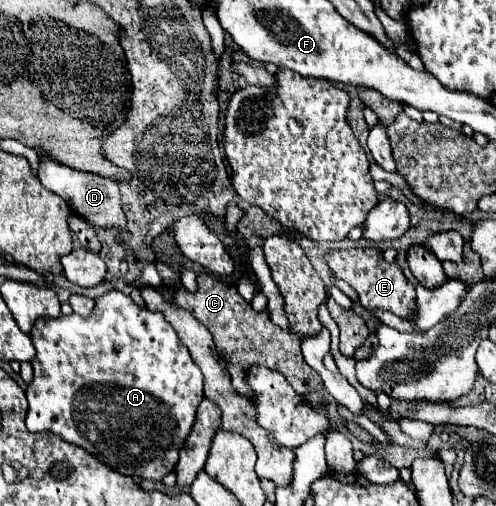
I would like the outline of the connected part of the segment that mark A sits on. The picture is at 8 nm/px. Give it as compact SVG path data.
M109 291L95 301L89 317L77 313L55 319L41 317L29 335L37 349L31 361L33 381L25 391L29 401L25 423L31 433L49 431L67 443L83 447L123 475L163 479L177 465L179 449L191 431L197 405L205 395L201 371L161 313L135 305L121 291Z

